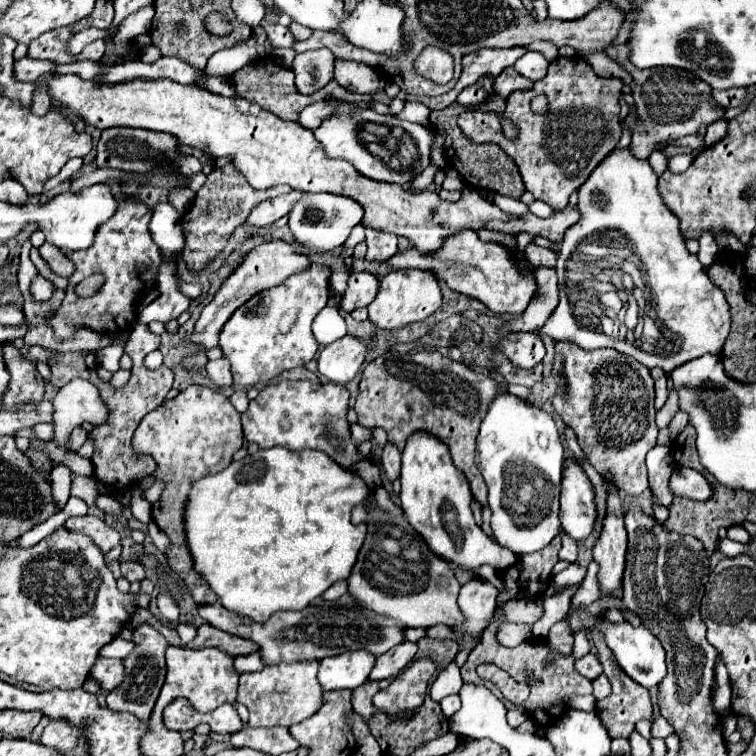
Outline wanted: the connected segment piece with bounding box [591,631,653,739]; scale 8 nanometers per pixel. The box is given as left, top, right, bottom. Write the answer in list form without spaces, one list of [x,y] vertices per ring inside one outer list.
[[[593,631],[591,637],[599,651],[599,661],[603,665],[603,671],[609,677],[611,687],[613,687],[613,693],[609,697],[597,701],[597,715],[601,717],[601,723],[607,727],[611,739],[617,739],[617,737],[627,739],[639,719],[651,719],[653,707],[651,707],[651,699],[649,699],[649,691],[645,687],[639,687],[639,683],[635,683],[633,679],[627,679],[627,675],[623,675],[623,671],[619,671],[619,665],[615,665],[615,661],[613,661],[615,657],[611,655],[611,651],[607,651],[607,645],[603,643],[603,639],[599,639],[599,631]]]

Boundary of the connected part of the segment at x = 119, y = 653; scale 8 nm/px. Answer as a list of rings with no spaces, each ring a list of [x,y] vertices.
[[[115,637],[111,643],[107,643],[101,651],[99,657],[109,657],[109,659],[125,659],[131,653],[131,643],[125,639]]]

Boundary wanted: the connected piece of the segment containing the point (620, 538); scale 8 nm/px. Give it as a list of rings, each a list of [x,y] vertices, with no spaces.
[[[605,479],[605,481],[611,483],[611,489],[607,493],[607,515],[603,521],[603,529],[593,547],[593,559],[601,567],[599,569],[601,589],[605,593],[611,593],[621,585],[621,579],[623,579],[627,531],[623,525],[623,509],[621,509],[617,489],[611,479]]]

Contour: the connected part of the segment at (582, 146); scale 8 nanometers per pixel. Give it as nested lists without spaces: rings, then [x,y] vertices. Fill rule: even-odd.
[[[557,57],[549,63],[547,75],[533,85],[533,89],[527,91],[515,91],[507,97],[505,117],[511,119],[519,127],[519,139],[507,141],[499,127],[499,117],[495,113],[481,113],[481,111],[463,111],[457,117],[457,125],[463,131],[467,139],[473,143],[497,143],[519,167],[519,173],[523,177],[525,189],[533,193],[535,199],[545,201],[555,211],[561,211],[569,203],[569,195],[577,191],[585,181],[587,175],[593,173],[593,169],[615,149],[619,137],[621,137],[621,123],[619,123],[619,97],[621,97],[623,83],[619,79],[603,79],[597,77],[591,69],[591,65],[579,57]],[[537,95],[547,97],[547,113],[537,115],[531,111],[531,99]]]

